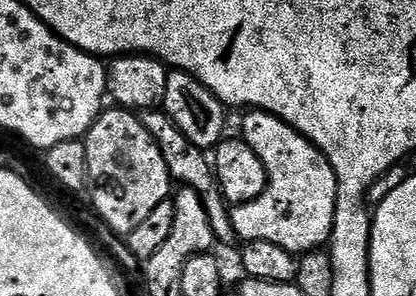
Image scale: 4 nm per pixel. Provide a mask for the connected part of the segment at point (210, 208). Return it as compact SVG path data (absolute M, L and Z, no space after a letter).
M163 109L145 110L139 115L141 124L150 132L150 136L158 144L162 152L162 160L166 160L168 173L181 187L193 190L200 194L202 204L206 208L206 216L210 216L210 228L214 228L214 236L217 243L237 241L232 223L232 211L228 201L224 199L224 193L220 191L220 186L216 182L216 171L213 170L209 155L198 144L192 143L187 136L182 136L182 131L176 127L174 120L166 116Z

